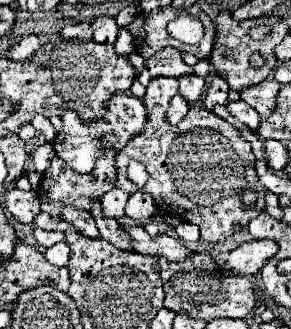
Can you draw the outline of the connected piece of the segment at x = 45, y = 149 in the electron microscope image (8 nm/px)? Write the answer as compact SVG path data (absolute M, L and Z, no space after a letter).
M51 144L39 146L39 148L33 152L33 166L35 166L35 172L43 174L43 172L49 168L53 156L55 156L55 150L53 150Z

